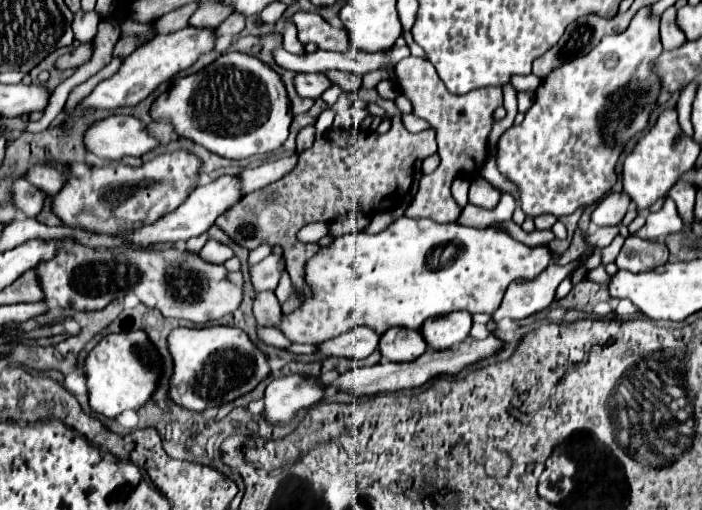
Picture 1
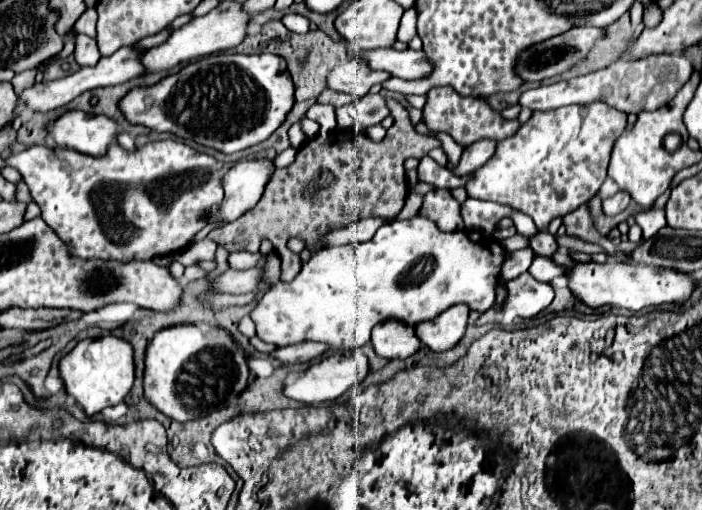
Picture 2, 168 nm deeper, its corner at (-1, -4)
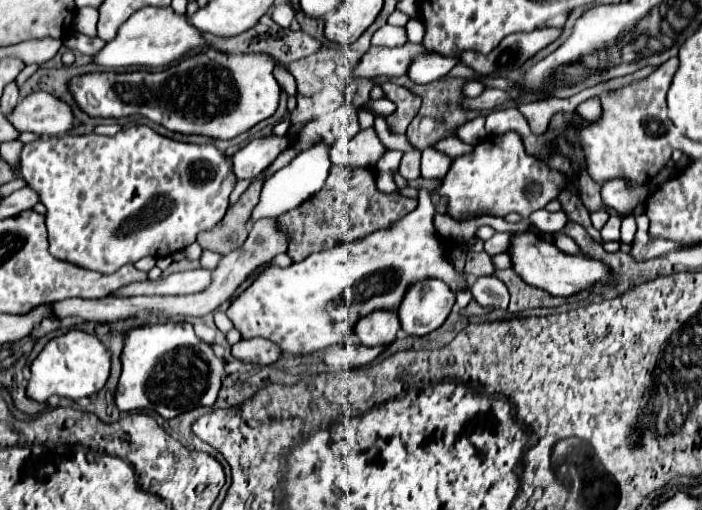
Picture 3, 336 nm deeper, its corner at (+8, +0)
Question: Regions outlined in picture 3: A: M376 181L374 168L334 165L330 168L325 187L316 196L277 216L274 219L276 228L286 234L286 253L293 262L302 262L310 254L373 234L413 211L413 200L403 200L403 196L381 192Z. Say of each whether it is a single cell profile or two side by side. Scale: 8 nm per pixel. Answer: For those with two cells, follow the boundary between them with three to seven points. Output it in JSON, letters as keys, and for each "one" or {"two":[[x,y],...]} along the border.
{"A":"one"}

